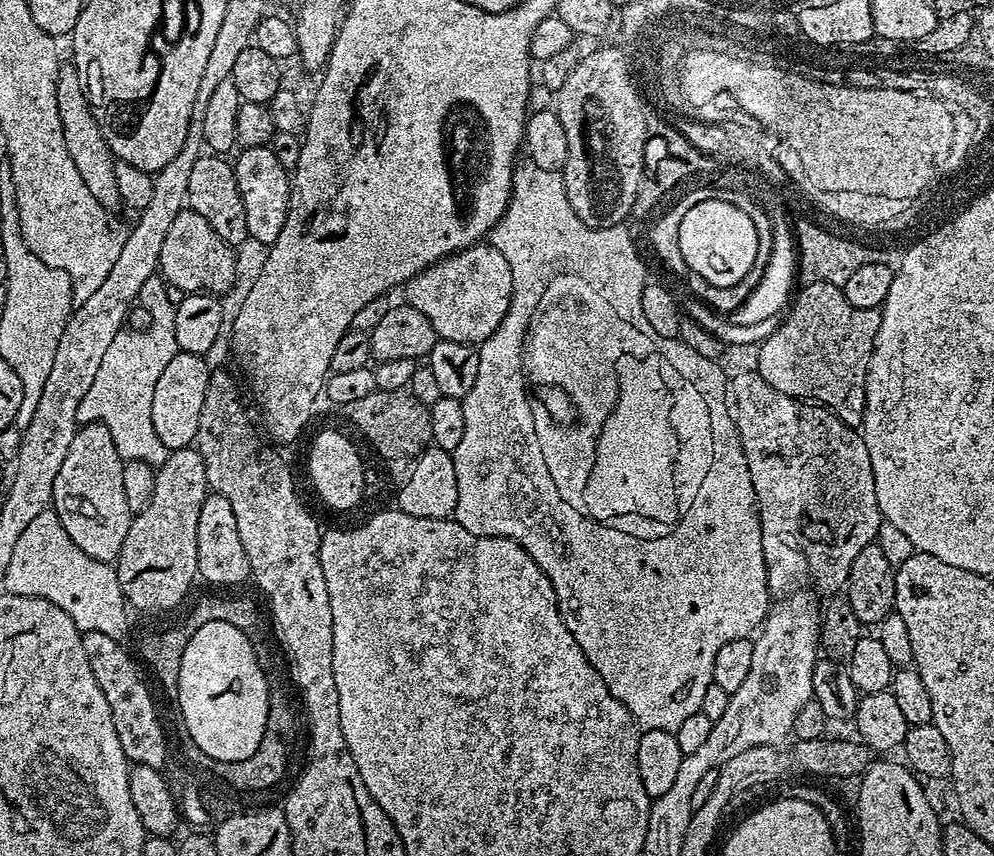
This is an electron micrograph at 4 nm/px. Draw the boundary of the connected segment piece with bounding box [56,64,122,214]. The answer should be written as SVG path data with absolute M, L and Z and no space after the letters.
M61 65L56 86L56 106L58 106L63 137L66 138L67 153L70 154L71 161L77 166L87 189L94 194L98 202L109 214L116 214L116 211L121 211L122 208L118 186L114 182L114 166L118 161L113 156L106 138L102 138L102 130L93 116L83 80L75 65Z

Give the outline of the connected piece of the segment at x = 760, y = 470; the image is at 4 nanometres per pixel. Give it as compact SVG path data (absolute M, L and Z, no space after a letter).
M757 371L738 373L728 380L728 411L732 414L732 421L736 423L738 438L742 442L742 450L746 454L746 466L750 470L750 482L754 486L760 529L762 530L762 558L766 562L766 570L768 571L769 593L787 593L789 589L801 582L811 586L820 594L823 592L828 592L827 594L839 593L847 585L850 578L850 566L854 566L854 558L858 558L858 554L862 554L866 545L875 541L876 535L880 533L882 523L878 494L874 494L874 470L870 466L870 450L866 450L863 435L857 429L846 426L846 422L839 420L829 408L811 402L795 400L793 396L787 396L774 390L774 386L770 386L770 382L766 382L766 378L762 378Z

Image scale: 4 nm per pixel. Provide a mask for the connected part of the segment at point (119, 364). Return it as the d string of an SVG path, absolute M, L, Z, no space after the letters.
M171 318L160 319L155 328L121 330L101 360L92 385L80 400L76 410L77 425L104 424L110 430L110 438L114 438L114 446L118 446L118 454L123 460L141 460L153 466L164 464L170 450L162 438L154 434L150 406L158 374L166 370L167 363L179 351Z

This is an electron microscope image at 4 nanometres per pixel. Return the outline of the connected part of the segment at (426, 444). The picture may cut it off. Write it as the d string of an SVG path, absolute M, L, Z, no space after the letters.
M379 390L366 394L366 398L358 398L358 402L350 402L343 405L342 412L348 415L348 420L372 443L372 448L388 463L388 468L396 472L400 467L411 465L412 461L419 458L432 444L430 434L430 414L429 405L418 402L411 391L401 390L398 392L381 392Z

